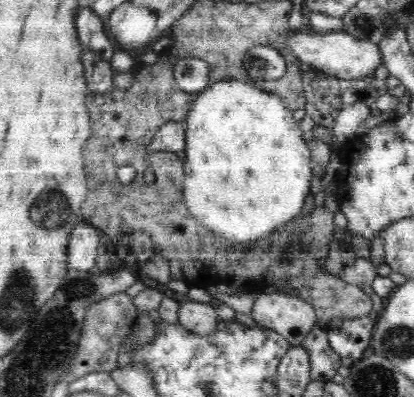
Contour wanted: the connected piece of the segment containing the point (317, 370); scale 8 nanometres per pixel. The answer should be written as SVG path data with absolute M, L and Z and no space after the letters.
M315 325L311 334L305 339L304 346L309 348L311 361L311 380L332 381L340 368L340 356L332 351L326 332L326 326Z

